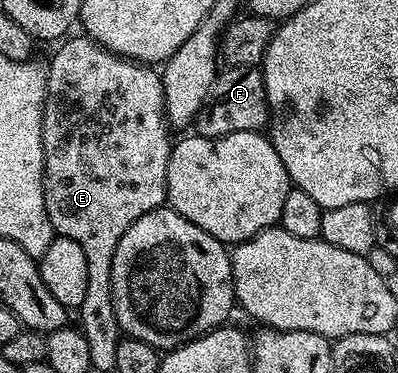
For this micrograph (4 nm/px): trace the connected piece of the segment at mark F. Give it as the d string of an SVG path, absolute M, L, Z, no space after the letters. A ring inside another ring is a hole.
M230 66L222 69L211 84L211 92L207 92L197 113L195 130L203 138L220 138L222 134L248 130L261 132L268 124L269 105L260 69L257 66Z

